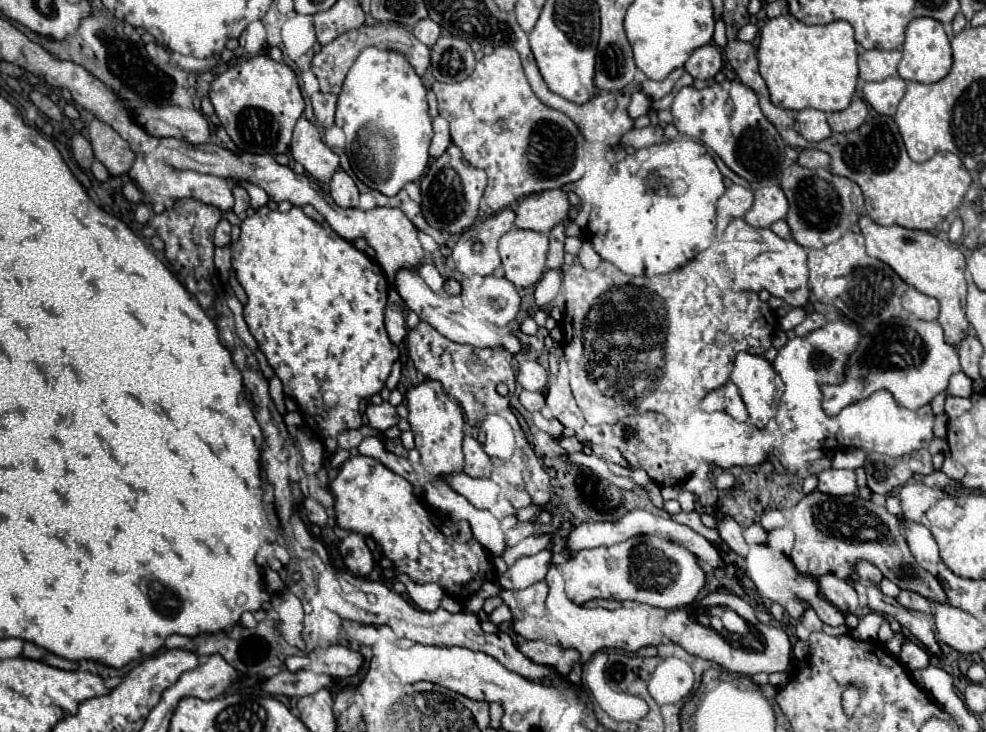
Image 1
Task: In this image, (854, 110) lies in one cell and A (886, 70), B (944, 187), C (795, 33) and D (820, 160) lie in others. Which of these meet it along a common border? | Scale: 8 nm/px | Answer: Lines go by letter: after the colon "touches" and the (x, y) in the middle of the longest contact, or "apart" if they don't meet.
A: apart
B: touches (855, 128)
C: touches (843, 108)
D: apart

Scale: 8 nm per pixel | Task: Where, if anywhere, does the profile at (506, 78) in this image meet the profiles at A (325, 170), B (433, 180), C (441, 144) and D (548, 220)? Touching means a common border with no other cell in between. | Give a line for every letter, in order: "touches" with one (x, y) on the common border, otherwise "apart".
A: apart
B: touches (473, 166)
C: touches (448, 124)
D: touches (545, 190)

